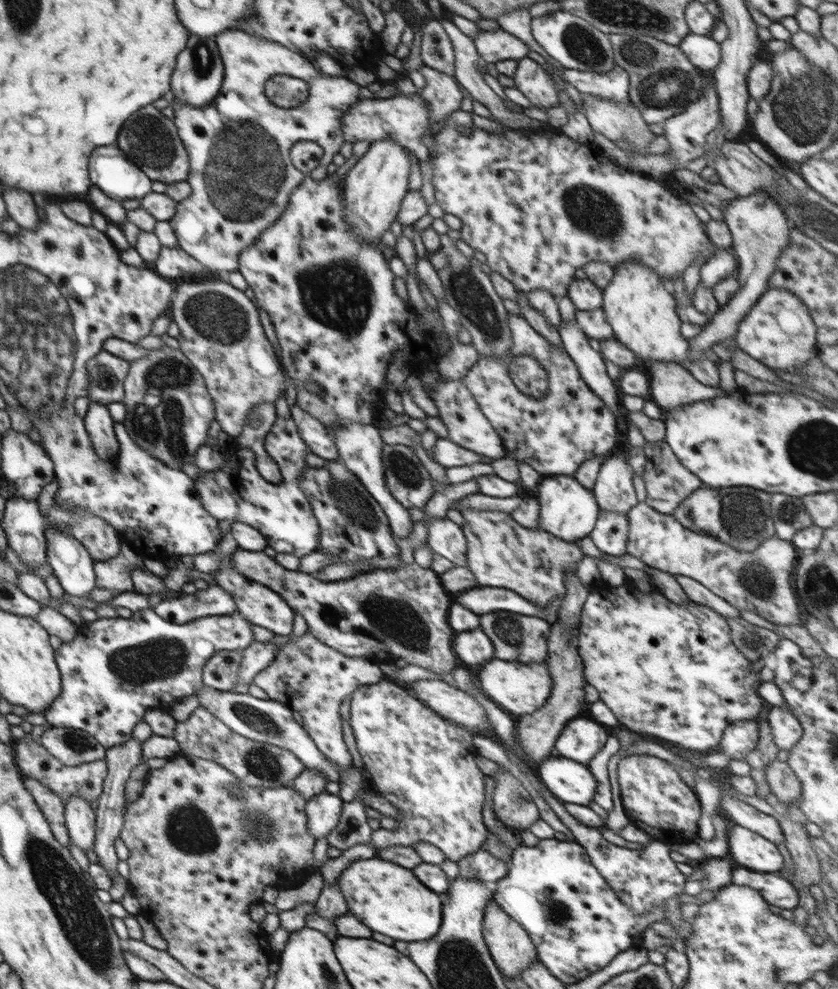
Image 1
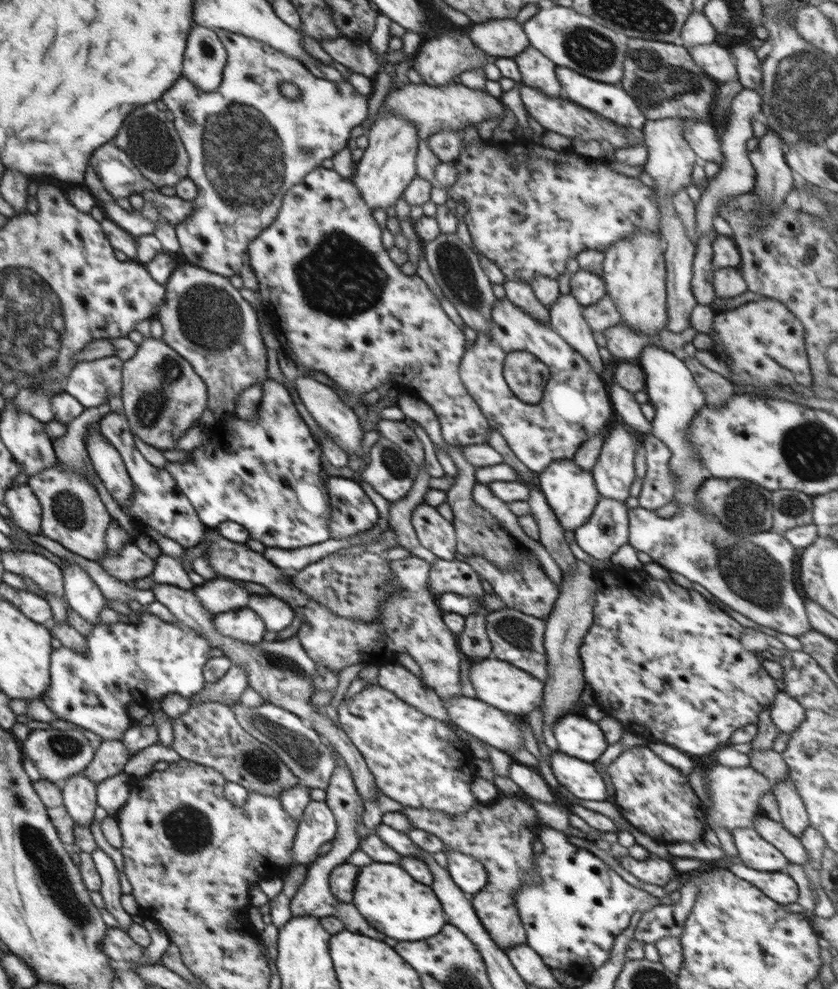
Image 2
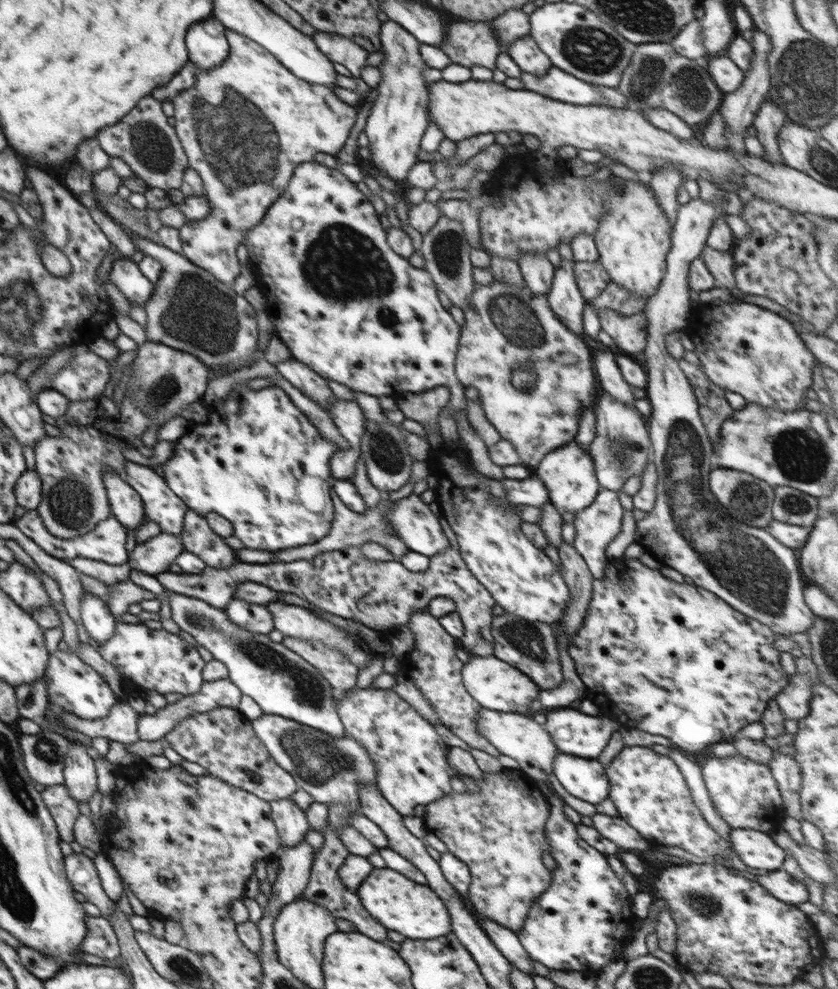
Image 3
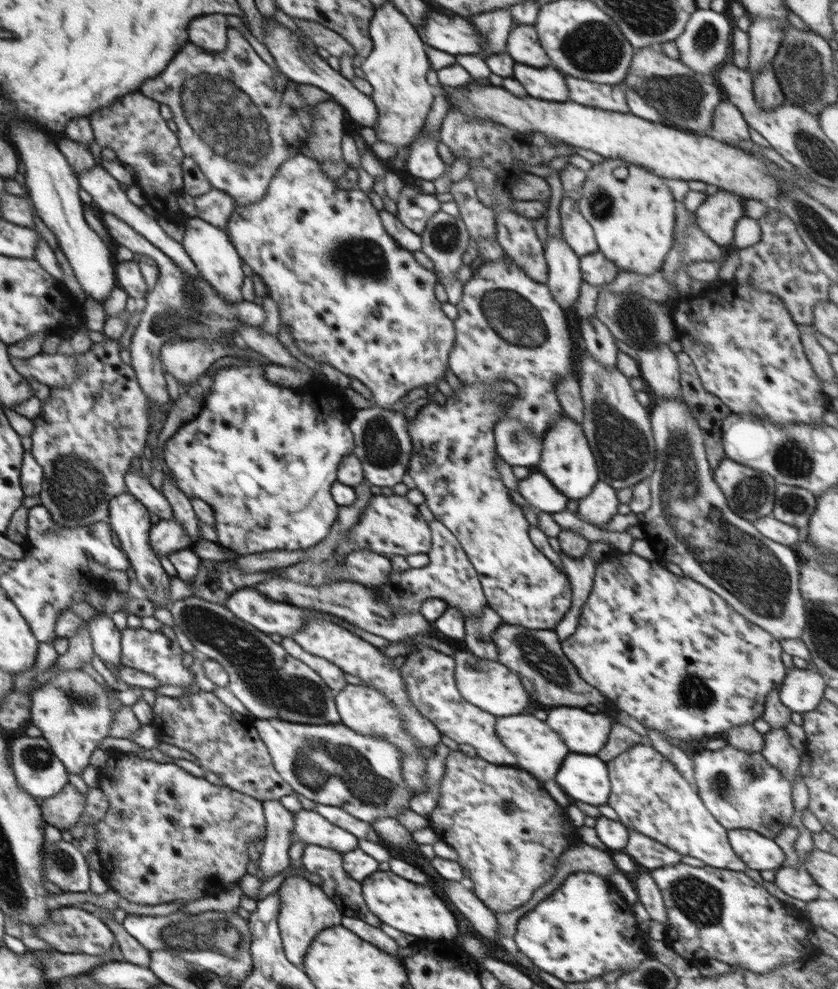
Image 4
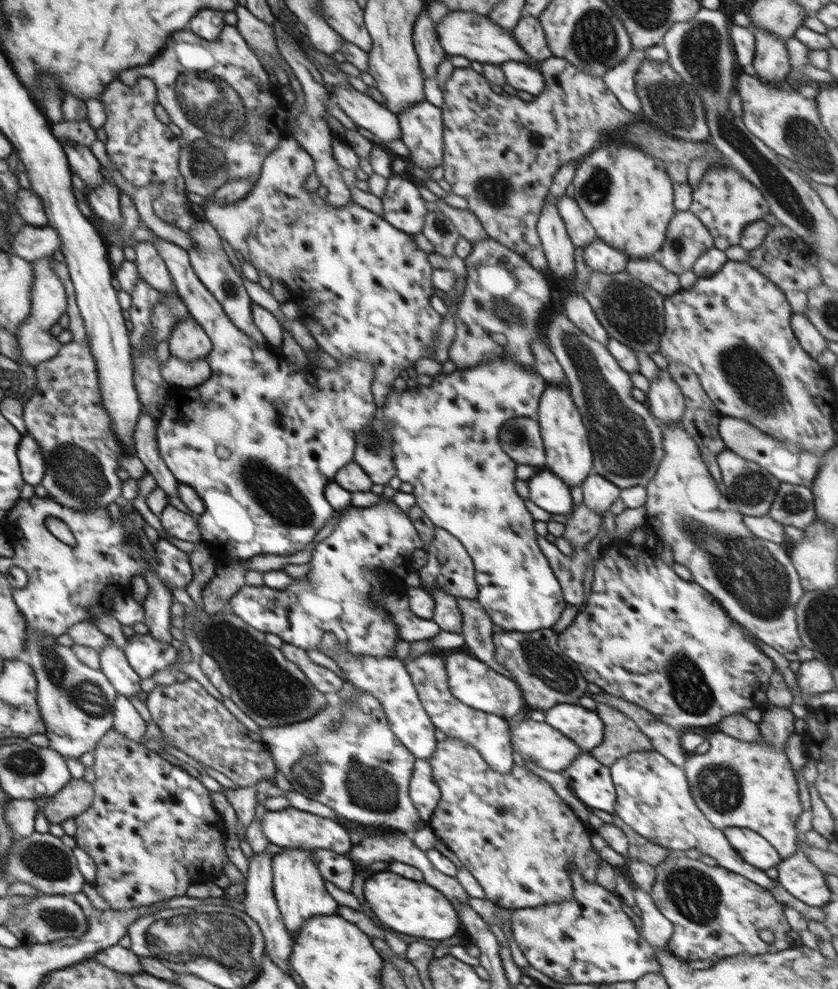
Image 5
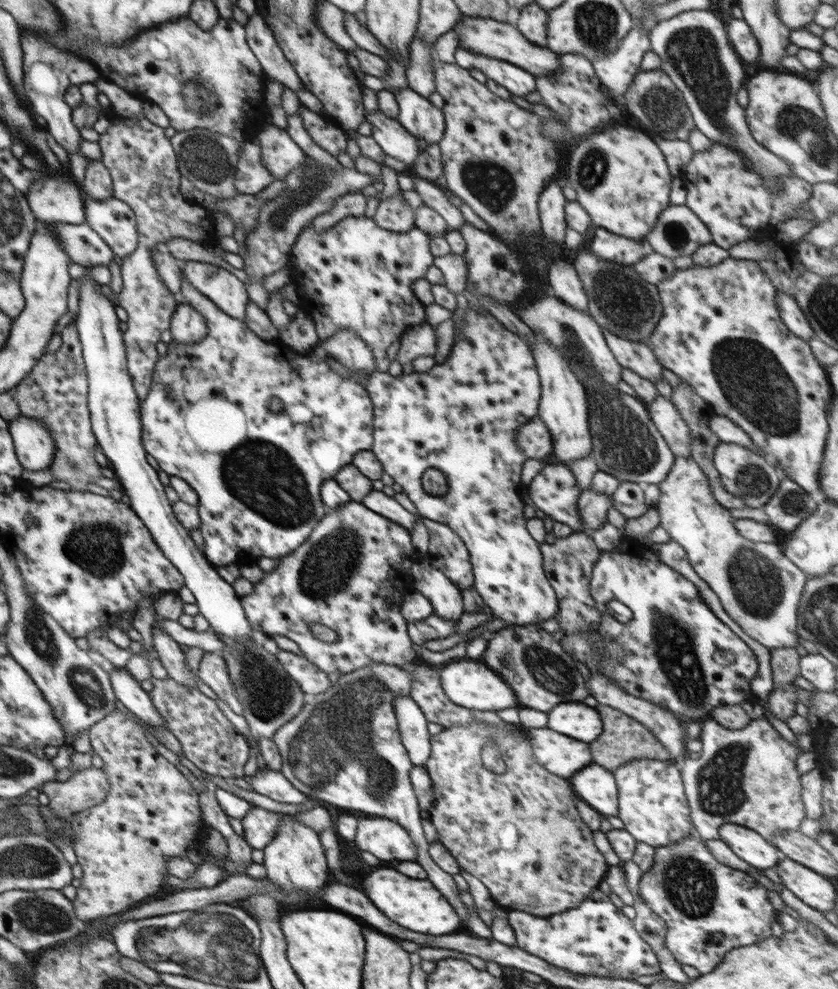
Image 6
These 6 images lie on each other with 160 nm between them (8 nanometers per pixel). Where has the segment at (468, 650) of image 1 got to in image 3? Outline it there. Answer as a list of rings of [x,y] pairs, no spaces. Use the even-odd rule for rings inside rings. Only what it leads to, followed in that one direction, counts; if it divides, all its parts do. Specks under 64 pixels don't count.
[[[451,545],[446,550],[440,552],[440,555],[430,557],[427,570],[420,573],[408,571],[401,562],[376,562],[376,560],[368,560],[362,556],[360,547],[346,548],[346,550],[334,550],[326,552],[312,558],[312,560],[298,560],[298,562],[290,562],[290,564],[247,564],[238,562],[226,569],[216,569],[206,566],[206,569],[200,574],[188,573],[172,573],[164,571],[156,575],[158,582],[165,590],[176,592],[191,598],[198,598],[210,606],[217,609],[224,609],[236,592],[236,587],[242,582],[252,581],[278,592],[292,593],[298,597],[314,604],[330,614],[340,616],[342,618],[361,622],[366,626],[377,631],[383,631],[391,626],[406,624],[407,620],[413,612],[420,609],[426,610],[428,603],[432,599],[444,596],[450,598],[456,606],[456,612],[460,615],[463,627],[465,628],[464,636],[460,639],[462,646],[466,650],[470,650],[470,654],[478,654],[478,656],[492,657],[493,636],[491,632],[491,622],[495,617],[493,608],[496,604],[490,595],[490,592],[470,573],[466,568],[464,560],[459,550],[454,550]]]

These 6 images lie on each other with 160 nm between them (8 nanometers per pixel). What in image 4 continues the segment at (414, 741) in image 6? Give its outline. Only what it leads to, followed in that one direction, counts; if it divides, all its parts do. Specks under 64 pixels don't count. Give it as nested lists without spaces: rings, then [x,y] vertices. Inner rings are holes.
[[[316,617],[308,619],[305,625],[291,637],[309,654],[332,662],[345,673],[358,676],[370,684],[372,689],[379,690],[389,700],[389,703],[395,704],[405,722],[407,731],[415,739],[418,739],[425,748],[432,750],[441,741],[441,732],[419,712],[409,699],[400,668],[394,665],[392,659],[386,658],[378,647],[332,621],[325,621]]]

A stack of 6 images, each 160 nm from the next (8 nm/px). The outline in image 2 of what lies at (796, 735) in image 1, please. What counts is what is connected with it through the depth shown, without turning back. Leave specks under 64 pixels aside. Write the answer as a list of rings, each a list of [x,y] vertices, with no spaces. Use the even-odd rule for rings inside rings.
[[[784,691],[776,693],[774,702],[768,709],[771,711],[770,716],[780,734],[794,732],[805,717],[804,707]]]

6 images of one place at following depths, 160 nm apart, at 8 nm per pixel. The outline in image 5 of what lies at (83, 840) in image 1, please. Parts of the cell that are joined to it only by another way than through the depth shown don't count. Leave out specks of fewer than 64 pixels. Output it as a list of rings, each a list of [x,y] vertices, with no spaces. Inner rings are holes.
[[[26,621],[25,650],[21,660],[32,666],[37,678],[37,705],[42,715],[49,747],[64,758],[80,758],[86,752],[92,752],[102,737],[113,728],[113,704],[117,690],[99,669],[91,669],[80,662],[72,653],[71,647],[60,645],[56,637],[35,632]]]

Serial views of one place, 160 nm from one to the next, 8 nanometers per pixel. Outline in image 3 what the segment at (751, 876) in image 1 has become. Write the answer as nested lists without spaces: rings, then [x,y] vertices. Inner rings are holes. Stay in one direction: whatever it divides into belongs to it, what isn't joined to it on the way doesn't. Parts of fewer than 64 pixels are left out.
[[[782,868],[768,872],[768,875],[756,875],[754,880],[759,882],[772,896],[786,904],[799,905],[809,901],[806,885],[796,881]]]

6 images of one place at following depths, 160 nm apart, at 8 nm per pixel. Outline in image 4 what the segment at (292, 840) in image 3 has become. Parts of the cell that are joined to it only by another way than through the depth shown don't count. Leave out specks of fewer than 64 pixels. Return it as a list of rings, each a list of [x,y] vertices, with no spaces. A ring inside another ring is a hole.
[[[266,800],[262,804],[267,834],[262,842],[260,868],[268,880],[290,864],[288,850],[292,842],[295,820],[293,812],[288,811],[279,801]]]

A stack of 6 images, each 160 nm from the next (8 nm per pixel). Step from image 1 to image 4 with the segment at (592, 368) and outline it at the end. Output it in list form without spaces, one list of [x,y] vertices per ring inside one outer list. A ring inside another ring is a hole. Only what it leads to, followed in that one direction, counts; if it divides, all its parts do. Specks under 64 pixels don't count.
[[[549,237],[545,247],[548,267],[547,287],[563,310],[575,306],[581,289],[579,256],[560,237]]]

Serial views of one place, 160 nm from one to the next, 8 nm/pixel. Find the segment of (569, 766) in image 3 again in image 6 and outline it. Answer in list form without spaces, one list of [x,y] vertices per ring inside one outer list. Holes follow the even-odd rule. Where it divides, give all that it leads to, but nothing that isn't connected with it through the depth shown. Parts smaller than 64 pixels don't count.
[[[592,762],[568,780],[582,801],[603,818],[618,816],[618,791],[613,771],[604,770],[603,766]]]

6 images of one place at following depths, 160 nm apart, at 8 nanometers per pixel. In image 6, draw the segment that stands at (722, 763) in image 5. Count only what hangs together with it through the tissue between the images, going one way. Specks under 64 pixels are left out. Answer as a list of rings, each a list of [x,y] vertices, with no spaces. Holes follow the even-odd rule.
[[[709,717],[701,722],[701,728],[699,739],[702,743],[702,752],[700,752],[700,758],[681,768],[691,819],[697,828],[698,835],[704,840],[718,839],[720,826],[736,824],[755,830],[762,835],[762,838],[770,842],[776,833],[783,830],[799,830],[800,822],[805,817],[805,807],[801,797],[801,775],[796,770],[799,748],[781,737],[764,717],[751,719],[740,730],[724,728]]]

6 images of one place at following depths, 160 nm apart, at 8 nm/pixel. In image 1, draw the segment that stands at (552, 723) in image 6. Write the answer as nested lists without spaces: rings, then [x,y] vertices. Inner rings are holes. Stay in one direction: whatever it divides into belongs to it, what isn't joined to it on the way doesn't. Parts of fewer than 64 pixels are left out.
[[[575,717],[562,729],[555,747],[560,757],[590,765],[598,761],[608,737],[608,732],[596,720]]]

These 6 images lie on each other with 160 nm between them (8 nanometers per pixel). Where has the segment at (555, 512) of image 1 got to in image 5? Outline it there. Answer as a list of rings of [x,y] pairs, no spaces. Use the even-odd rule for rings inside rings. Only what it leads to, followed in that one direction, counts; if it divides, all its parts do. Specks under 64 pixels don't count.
[[[547,384],[539,402],[539,429],[545,445],[545,466],[568,486],[581,486],[593,472],[593,454],[588,430],[580,411],[572,400],[568,386]]]

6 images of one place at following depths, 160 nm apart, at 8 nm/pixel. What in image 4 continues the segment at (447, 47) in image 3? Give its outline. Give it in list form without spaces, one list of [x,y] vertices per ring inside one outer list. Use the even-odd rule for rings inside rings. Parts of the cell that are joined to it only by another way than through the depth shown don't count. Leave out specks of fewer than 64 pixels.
[[[508,8],[471,16],[468,19],[479,34],[482,34],[482,38],[488,42],[484,52],[482,52],[482,59],[486,60],[492,54],[498,54],[498,52],[506,50],[506,38],[513,29],[512,26],[514,26]]]

